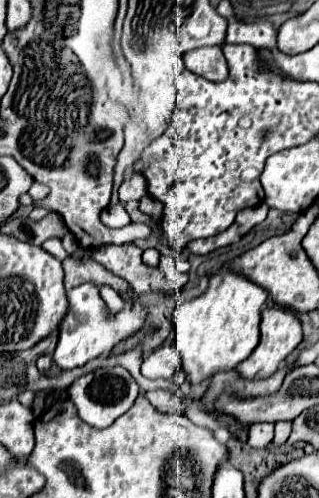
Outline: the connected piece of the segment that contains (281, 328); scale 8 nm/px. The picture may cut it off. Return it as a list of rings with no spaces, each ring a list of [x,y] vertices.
[[[279,306],[265,308],[261,318],[261,342],[253,350],[253,354],[237,366],[239,374],[243,374],[243,378],[269,378],[279,366],[285,364],[285,358],[299,346],[301,340],[303,340],[301,320],[291,310]]]

